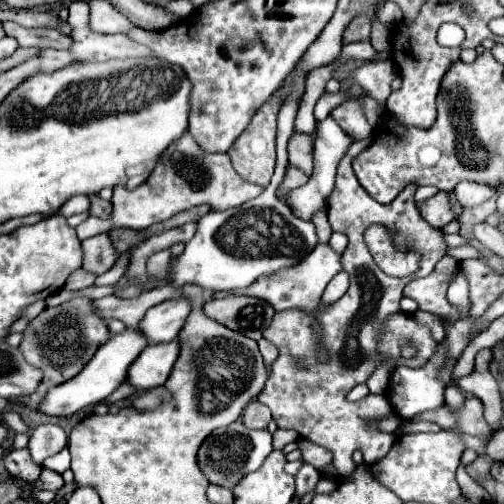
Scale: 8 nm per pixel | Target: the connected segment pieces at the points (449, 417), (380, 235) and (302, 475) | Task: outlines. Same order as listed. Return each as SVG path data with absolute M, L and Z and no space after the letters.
M467 397L461 411L451 411L449 407L441 407L439 411L427 411L427 415L416 415L412 420L435 421L443 429L459 427L467 435L489 437L491 429L483 419L483 403L477 397Z
M373 225L365 231L365 243L367 243L375 263L387 275L405 277L405 275L415 273L419 267L419 255L395 249L395 245L391 243L391 233L381 225Z
M305 463L295 476L295 495L299 498L312 492L320 479L320 474L312 465Z

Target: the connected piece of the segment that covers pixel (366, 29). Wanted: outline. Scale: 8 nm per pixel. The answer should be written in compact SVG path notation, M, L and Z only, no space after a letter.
M357 15L343 33L343 43L351 41L365 41L371 33L371 17L369 15Z

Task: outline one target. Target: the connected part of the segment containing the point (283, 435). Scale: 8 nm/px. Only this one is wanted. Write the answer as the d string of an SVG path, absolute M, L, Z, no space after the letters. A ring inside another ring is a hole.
M277 429L273 433L273 447L275 449L283 449L287 443L291 441L297 441L299 435L295 435L295 431L287 431L287 429Z

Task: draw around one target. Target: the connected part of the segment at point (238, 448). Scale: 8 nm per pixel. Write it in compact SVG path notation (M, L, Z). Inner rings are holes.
M241 421L231 423L229 427L215 429L209 439L203 441L199 449L199 467L207 475L209 483L223 485L223 487L233 487L243 479L243 475L257 471L263 463L263 459L273 451L271 447L271 433L269 431L257 431L257 429L247 429Z

